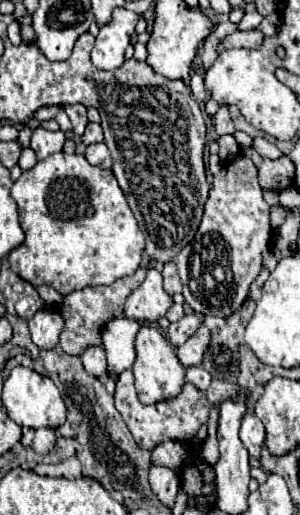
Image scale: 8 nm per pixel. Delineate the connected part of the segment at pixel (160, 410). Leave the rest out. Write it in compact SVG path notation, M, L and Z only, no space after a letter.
M127 369L117 377L117 387L115 387L115 407L121 413L125 425L129 427L135 443L143 449L153 449L163 441L179 441L179 443L189 443L199 427L207 423L209 419L209 401L203 391L197 387L191 387L191 383L183 385L183 391L167 401L155 403L155 405L143 405L137 399L135 387L133 387L133 371Z

